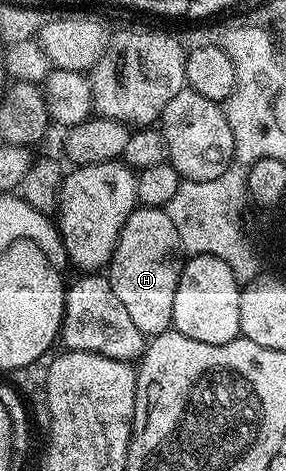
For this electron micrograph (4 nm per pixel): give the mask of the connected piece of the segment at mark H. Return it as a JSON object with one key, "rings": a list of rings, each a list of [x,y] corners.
{"rings":[[[142,206],[134,209],[119,233],[107,277],[111,281],[111,289],[115,289],[115,297],[119,297],[139,333],[152,337],[172,328],[175,289],[179,285],[182,266],[179,232],[175,230],[168,210]]]}

